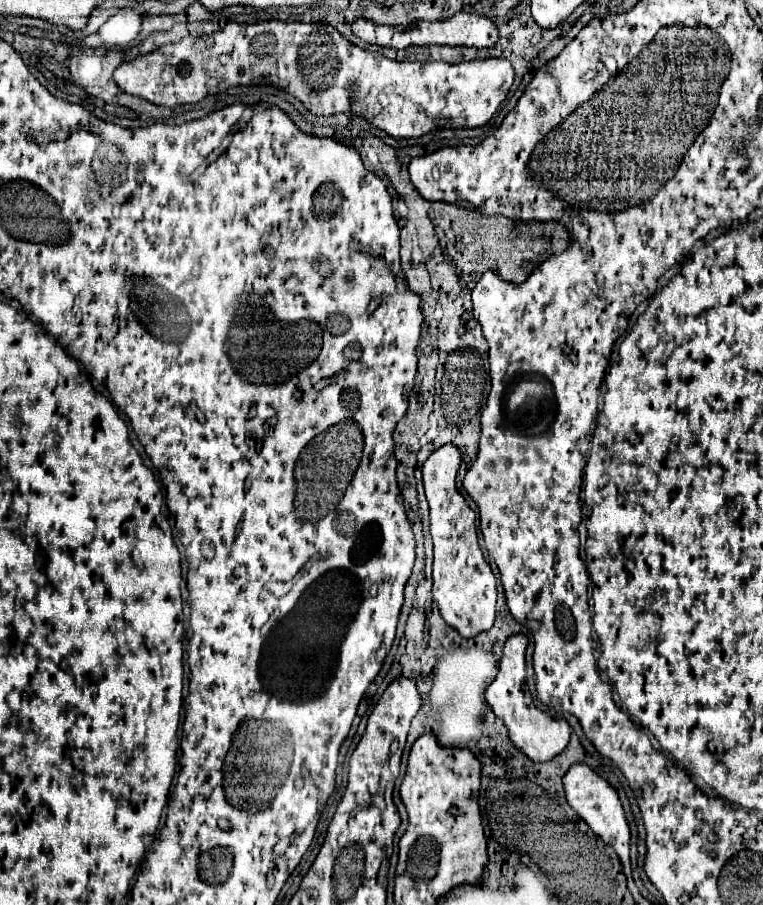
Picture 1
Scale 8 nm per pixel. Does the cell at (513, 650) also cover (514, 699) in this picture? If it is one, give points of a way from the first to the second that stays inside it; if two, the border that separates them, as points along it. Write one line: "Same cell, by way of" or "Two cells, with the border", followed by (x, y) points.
Same cell, by way of (516, 684)

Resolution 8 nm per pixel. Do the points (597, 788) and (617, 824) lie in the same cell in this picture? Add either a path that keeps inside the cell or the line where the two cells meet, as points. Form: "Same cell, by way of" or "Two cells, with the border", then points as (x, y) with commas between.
Same cell, by way of (604, 806)

